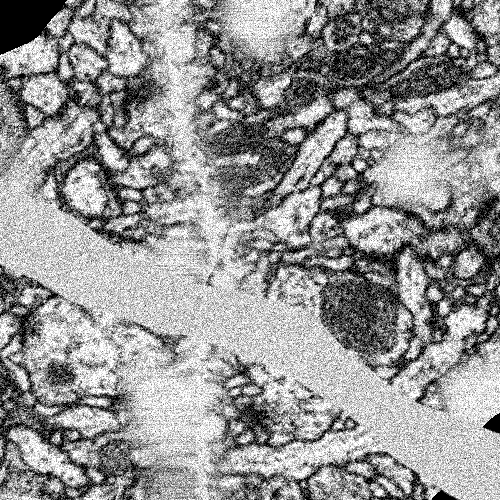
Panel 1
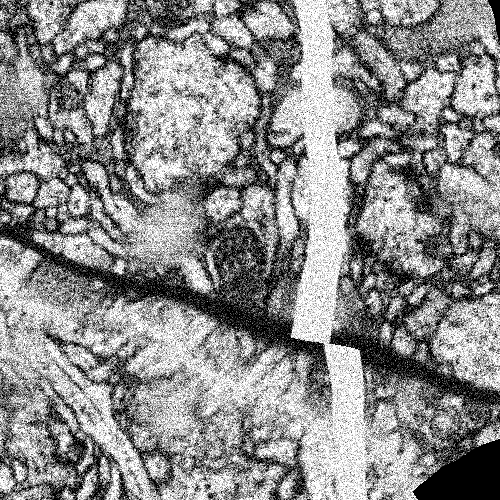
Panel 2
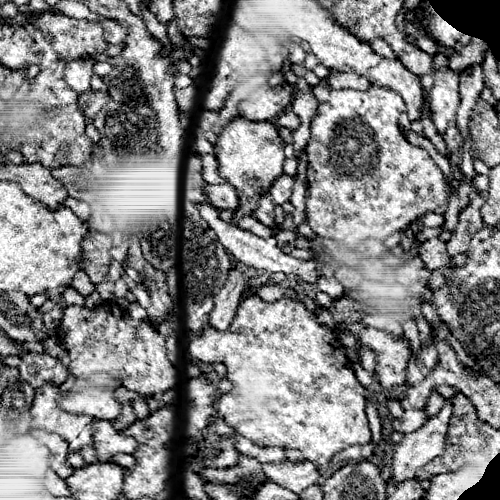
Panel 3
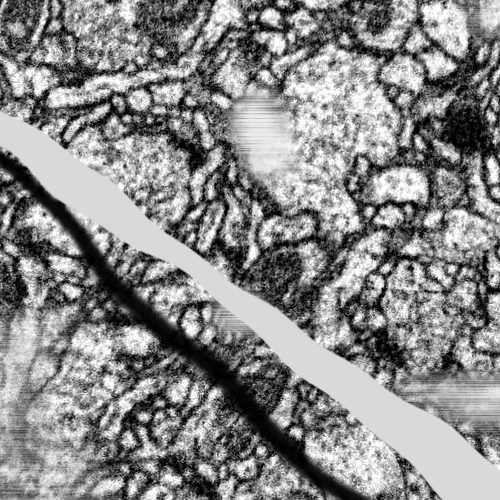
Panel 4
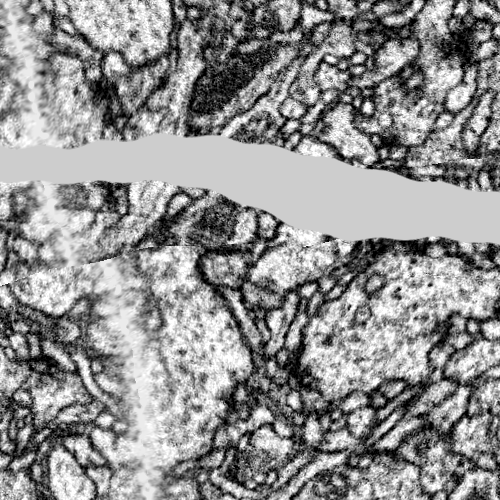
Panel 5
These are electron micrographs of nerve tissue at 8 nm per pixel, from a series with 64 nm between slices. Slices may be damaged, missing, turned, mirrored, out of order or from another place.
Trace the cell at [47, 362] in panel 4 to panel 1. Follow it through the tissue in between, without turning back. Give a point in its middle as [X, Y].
[468, 264]

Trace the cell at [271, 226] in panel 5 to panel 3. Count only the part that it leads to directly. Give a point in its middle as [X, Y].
[224, 196]

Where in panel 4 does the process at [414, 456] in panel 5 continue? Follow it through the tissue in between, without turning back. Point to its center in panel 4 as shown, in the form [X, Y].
[60, 50]

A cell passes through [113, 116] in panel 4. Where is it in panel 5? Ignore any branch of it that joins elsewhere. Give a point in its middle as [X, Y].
[392, 391]

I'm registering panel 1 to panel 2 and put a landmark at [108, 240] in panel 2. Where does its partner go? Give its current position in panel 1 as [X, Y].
[266, 281]

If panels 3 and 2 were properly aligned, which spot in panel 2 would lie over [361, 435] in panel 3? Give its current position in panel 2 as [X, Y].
[149, 48]

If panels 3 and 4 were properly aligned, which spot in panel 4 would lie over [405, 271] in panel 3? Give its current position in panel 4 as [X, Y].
[172, 103]

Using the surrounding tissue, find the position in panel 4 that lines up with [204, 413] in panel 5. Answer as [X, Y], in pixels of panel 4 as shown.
[293, 103]

